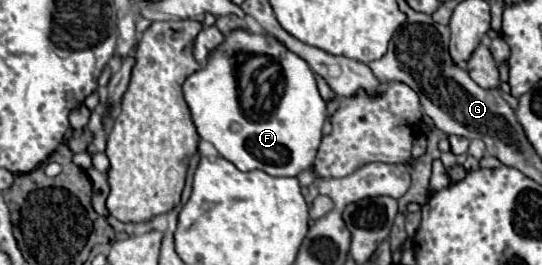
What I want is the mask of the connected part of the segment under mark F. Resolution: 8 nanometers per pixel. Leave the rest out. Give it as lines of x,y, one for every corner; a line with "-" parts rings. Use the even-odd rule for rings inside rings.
235,29
225,35
225,41
211,51
207,63
189,75
183,83
183,95
191,109
193,123
201,139
215,145
219,155
229,159
239,171
265,171
273,177
297,177
303,169
309,169
315,161
319,143
321,143
321,127
325,121
325,101
319,95
315,73
311,67
293,51
289,51
281,41
277,41
269,33
251,33
247,29
-
249,55
265,55
267,57
267,77
261,87
255,87
255,97
251,107
245,109
247,101
241,101
241,87
237,79
237,65
245,61

